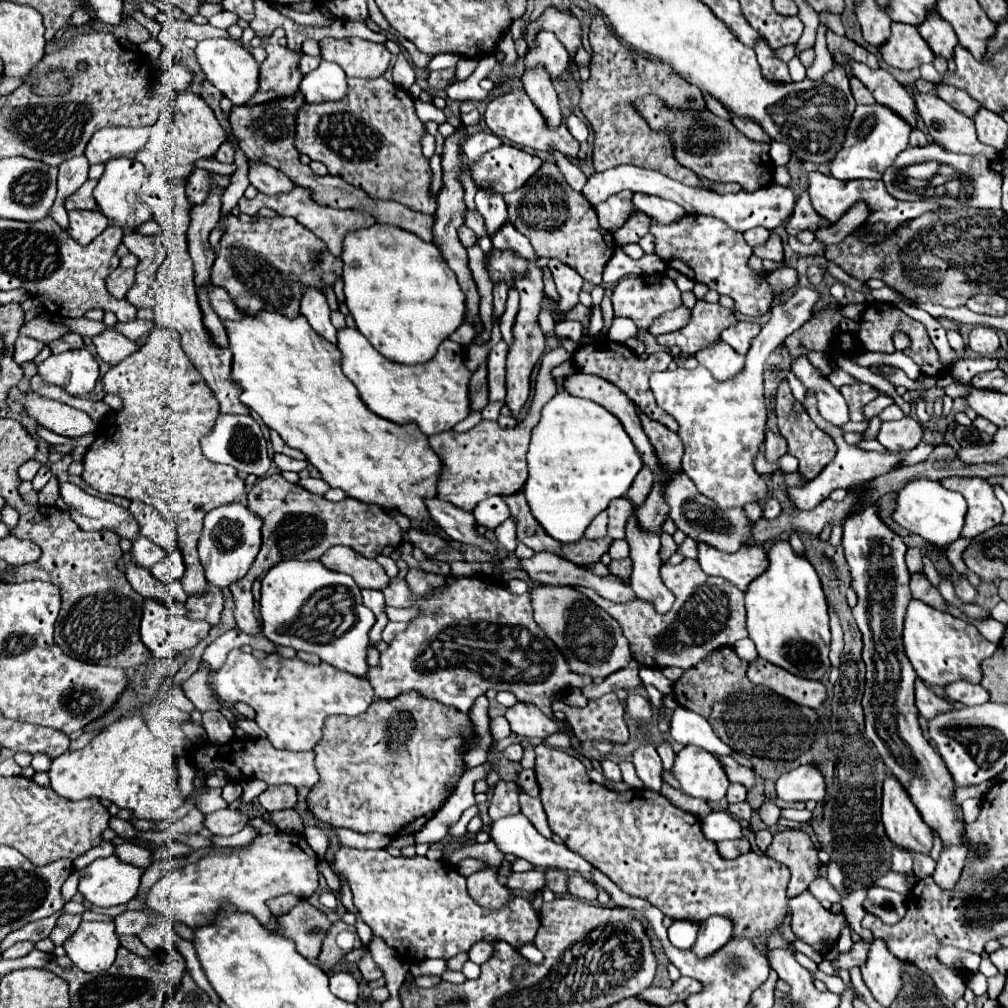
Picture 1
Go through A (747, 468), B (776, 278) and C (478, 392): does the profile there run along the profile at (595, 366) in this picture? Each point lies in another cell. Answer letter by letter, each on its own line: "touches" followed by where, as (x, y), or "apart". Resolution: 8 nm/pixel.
A: touches (658, 404)
B: apart
C: apart

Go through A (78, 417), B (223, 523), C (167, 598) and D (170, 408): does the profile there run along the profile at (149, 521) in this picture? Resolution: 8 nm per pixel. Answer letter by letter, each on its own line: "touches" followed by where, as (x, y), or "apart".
A: apart
B: apart
C: apart
D: touches (152, 507)

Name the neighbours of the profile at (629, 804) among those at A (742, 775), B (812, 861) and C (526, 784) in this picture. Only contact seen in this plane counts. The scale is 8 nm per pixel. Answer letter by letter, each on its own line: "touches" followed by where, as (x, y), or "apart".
A: apart
B: touches (786, 867)
C: touches (536, 782)

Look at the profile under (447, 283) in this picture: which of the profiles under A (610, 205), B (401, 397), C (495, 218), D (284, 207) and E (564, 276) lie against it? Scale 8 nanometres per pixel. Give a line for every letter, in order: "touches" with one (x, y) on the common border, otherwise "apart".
A: apart
B: touches (391, 359)
C: apart
D: touches (353, 231)
E: apart

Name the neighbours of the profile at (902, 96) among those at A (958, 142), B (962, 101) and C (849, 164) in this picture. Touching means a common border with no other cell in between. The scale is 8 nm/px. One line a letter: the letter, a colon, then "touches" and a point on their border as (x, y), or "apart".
A: touches (914, 104)
B: apart
C: touches (895, 113)

